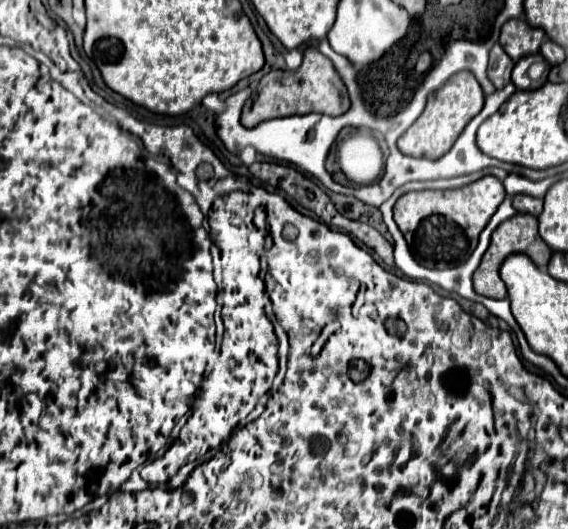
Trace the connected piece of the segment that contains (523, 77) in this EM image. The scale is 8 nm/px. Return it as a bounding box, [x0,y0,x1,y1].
[512,54,548,90]

